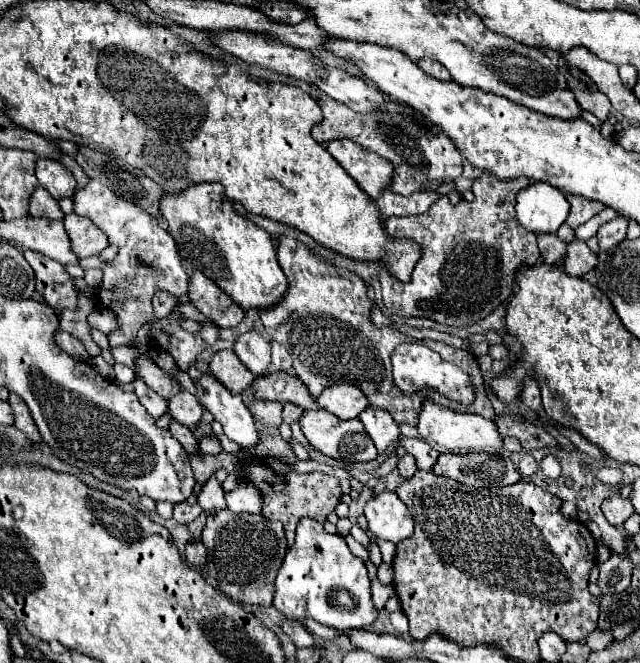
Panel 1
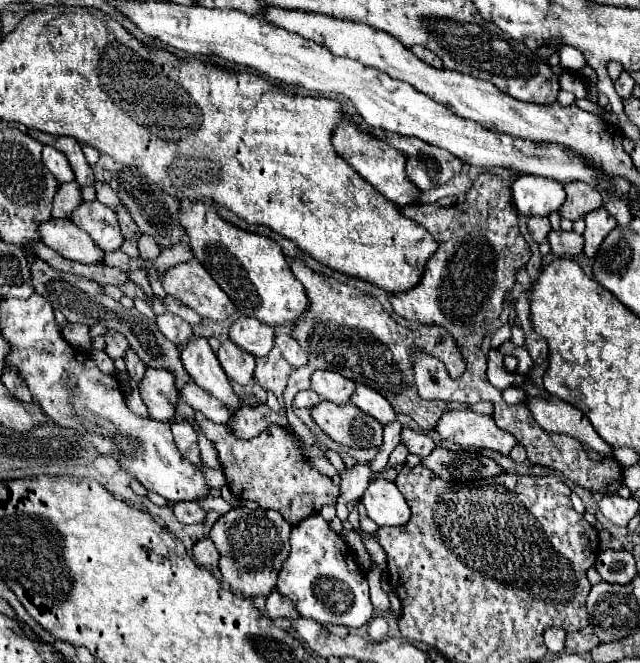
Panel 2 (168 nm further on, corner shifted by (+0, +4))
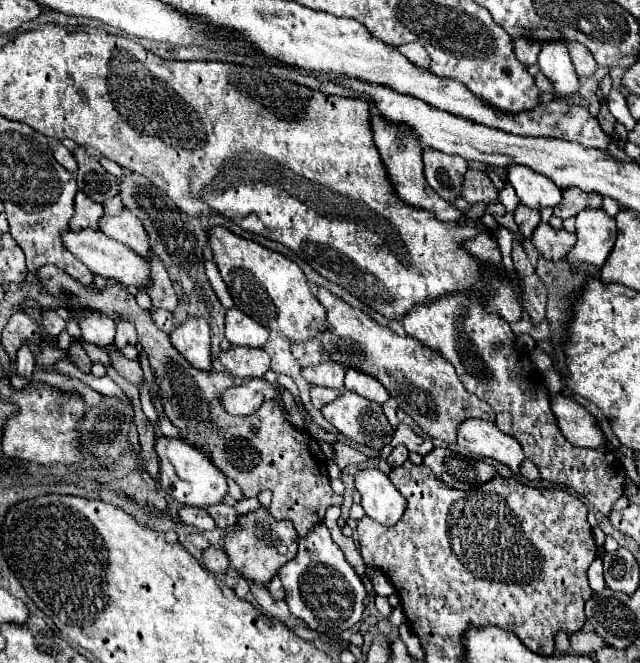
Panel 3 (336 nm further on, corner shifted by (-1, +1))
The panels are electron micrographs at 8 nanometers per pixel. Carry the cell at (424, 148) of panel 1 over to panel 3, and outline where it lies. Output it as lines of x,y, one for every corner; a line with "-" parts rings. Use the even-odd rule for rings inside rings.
432,148
422,150
424,158
424,176
430,188
434,188
444,200
452,202
460,194
460,186
466,174
466,160
458,160
458,156
442,156
442,152
434,152

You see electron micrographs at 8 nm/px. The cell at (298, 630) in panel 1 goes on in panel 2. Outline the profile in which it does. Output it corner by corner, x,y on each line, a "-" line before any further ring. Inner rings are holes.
273,589
271,595
267,597
267,613
271,619
299,617
299,613
295,611
295,605
291,601
287,601
287,597
281,595
277,589

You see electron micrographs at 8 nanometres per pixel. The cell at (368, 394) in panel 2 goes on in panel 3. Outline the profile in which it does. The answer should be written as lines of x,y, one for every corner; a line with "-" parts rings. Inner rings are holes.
352,368
346,372
346,388
376,404
384,404
390,398
390,394
382,388
382,384
378,384
378,380
372,380
372,376
366,376
364,372
354,372

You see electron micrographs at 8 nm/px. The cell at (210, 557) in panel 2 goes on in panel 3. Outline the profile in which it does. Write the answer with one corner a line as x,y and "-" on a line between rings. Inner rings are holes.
208,546
202,552
202,560
204,560
206,570
212,574
226,574
228,572
228,556
224,554
224,550

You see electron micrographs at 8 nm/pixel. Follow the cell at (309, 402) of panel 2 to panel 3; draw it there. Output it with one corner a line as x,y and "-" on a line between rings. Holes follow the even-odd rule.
312,386
310,388
310,400
316,408
322,408
326,406
328,402
332,402
336,396
340,394
340,390
330,390
330,388
318,388
318,386

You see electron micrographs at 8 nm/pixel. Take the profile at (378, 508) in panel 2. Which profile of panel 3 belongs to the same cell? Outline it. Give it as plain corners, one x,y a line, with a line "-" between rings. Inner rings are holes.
376,468
358,472
356,490
362,496
362,508
366,510
366,516
384,526
394,526
408,506
406,498
394,488
390,478

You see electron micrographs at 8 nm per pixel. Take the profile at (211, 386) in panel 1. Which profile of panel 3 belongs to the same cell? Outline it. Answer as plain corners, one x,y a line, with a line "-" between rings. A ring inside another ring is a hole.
188,318
182,326
178,326
170,340
174,348
200,372
212,370
212,354
210,354
210,326
202,318

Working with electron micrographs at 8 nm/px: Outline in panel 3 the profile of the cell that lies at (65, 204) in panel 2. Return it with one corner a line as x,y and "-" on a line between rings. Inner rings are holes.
78,192
74,198
74,216
70,220
72,230
92,228
98,230
98,220
102,218
102,204
90,200
84,192

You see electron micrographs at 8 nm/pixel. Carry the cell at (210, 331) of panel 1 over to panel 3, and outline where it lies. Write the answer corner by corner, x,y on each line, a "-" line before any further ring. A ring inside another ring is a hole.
152,256
150,260
152,272
150,272
150,284
146,288
140,288
140,292
146,292
152,300
152,308
164,308
168,312
174,312
178,306
178,298
174,294
174,288
170,284
170,278
162,266
162,262

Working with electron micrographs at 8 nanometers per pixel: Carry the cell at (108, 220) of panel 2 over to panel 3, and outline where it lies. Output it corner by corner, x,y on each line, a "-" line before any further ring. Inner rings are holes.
122,210
118,216
102,216
98,220
98,228
102,234
132,248
138,256
148,258
150,246
148,246
146,232
144,232
140,220
130,210

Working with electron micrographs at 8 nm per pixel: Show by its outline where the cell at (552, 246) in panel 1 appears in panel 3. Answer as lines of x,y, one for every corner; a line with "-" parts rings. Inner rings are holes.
518,206
518,208
514,210
514,220
516,220
520,232
524,234
524,238
530,240
532,234
534,234
534,230
536,230
536,226
540,224
540,212
534,212
532,208
522,208
522,206

